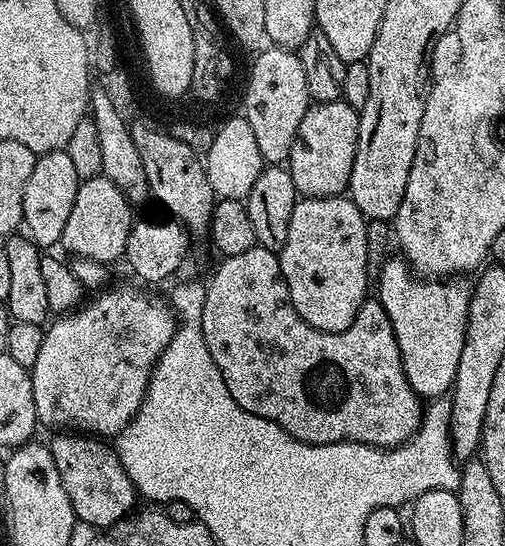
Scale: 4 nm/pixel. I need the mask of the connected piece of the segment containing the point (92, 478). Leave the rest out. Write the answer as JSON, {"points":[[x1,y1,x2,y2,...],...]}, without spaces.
{"points":[[57,432,52,436,54,438,48,439,47,445,55,460,55,468,59,468,59,480,63,480,67,500,71,500,74,519,94,528,108,528,114,526,120,518,129,517,136,507,133,505,139,502,139,495,116,449,112,445,104,446,101,443,104,441,97,436,76,432]]}

